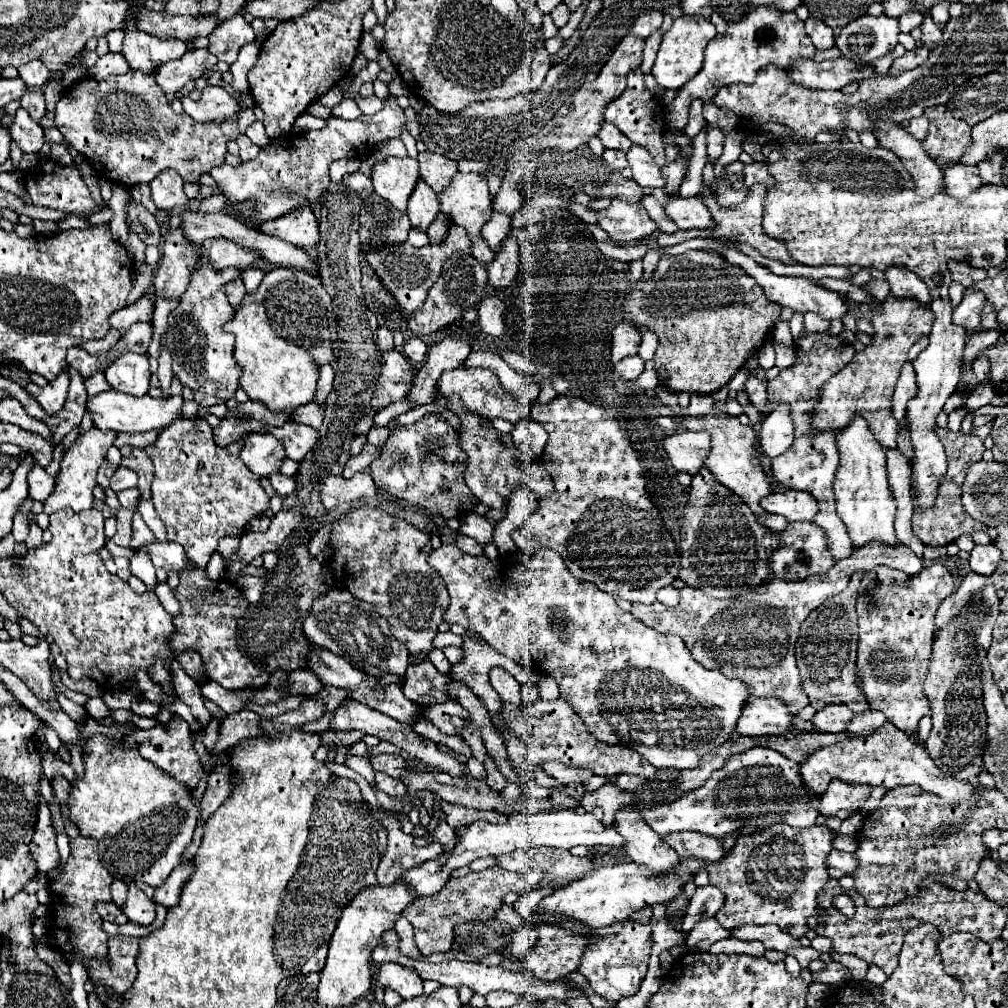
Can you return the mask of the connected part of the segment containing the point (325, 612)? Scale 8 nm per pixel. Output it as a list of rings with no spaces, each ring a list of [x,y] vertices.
[[[331,587],[327,591],[327,597],[319,597],[319,601],[315,601],[315,605],[311,607],[311,613],[303,619],[303,633],[307,639],[331,649],[335,655],[343,657],[355,669],[371,677],[379,677],[383,673],[403,675],[407,671],[407,647],[399,643],[387,627],[387,619],[379,617],[373,605],[359,601],[357,597],[347,593],[347,589],[339,587]]]

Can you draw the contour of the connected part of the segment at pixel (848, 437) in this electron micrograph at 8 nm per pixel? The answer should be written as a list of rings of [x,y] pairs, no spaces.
[[[855,417],[847,429],[837,435],[839,449],[839,469],[835,475],[835,501],[841,521],[847,525],[847,533],[853,547],[863,547],[873,541],[885,545],[897,545],[893,519],[895,519],[895,499],[887,485],[887,463],[885,451],[875,441],[863,417]]]

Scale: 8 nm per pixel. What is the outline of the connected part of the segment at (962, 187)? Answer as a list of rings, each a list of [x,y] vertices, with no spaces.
[[[955,163],[953,167],[943,167],[945,175],[945,193],[951,197],[967,197],[971,191],[979,189],[979,185],[985,185],[979,177],[977,167],[967,167],[961,163]]]

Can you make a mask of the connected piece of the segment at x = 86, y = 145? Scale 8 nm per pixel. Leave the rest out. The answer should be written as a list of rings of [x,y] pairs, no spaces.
[[[129,71],[125,75],[95,81],[83,77],[69,87],[55,105],[55,125],[69,145],[87,157],[93,169],[121,185],[151,183],[163,169],[175,169],[185,183],[195,183],[201,173],[225,163],[227,141],[237,139],[241,109],[253,109],[251,93],[241,93],[239,109],[231,121],[219,125],[193,121],[187,113],[175,113],[153,75]]]

